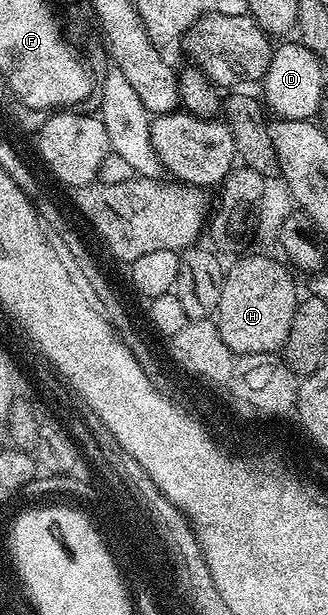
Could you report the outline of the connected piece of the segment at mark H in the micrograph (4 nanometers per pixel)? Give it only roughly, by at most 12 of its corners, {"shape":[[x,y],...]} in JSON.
{"shape":[[250,255],[216,312],[235,356],[281,352],[300,302],[287,264]]}

